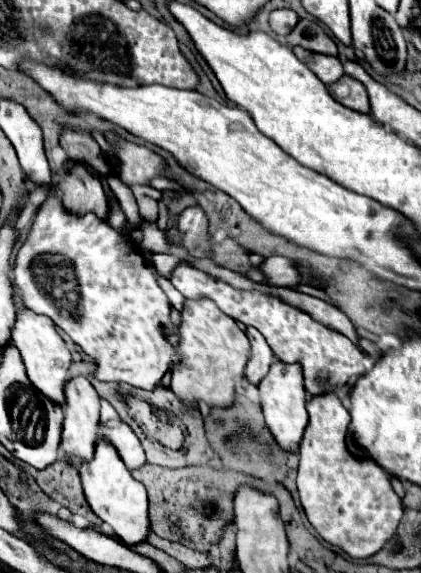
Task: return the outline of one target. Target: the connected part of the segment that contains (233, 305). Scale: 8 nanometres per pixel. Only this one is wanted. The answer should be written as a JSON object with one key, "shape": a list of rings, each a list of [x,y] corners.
{"shape":[[[181,262],[173,270],[171,282],[185,298],[189,298],[189,300],[209,298],[229,318],[243,322],[245,326],[257,328],[265,336],[265,340],[269,342],[277,360],[281,360],[285,364],[301,364],[303,386],[305,386],[307,398],[329,394],[337,386],[347,384],[351,378],[365,374],[363,354],[347,336],[323,326],[321,322],[313,320],[307,312],[303,312],[303,310],[299,310],[299,308],[295,308],[295,306],[291,306],[271,294],[263,294],[259,290],[235,288],[223,280],[217,280],[217,278],[193,268],[187,262]]]}

